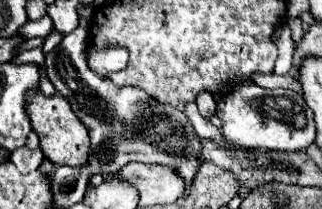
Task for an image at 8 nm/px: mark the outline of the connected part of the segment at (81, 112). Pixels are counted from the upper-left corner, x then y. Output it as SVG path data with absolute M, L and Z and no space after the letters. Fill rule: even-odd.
M81 16L79 26L65 34L55 50L45 58L45 72L57 94L65 96L77 114L77 118L89 128L89 164L81 166L81 174L113 174L121 168L121 162L155 162L173 166L181 178L185 178L185 192L189 192L193 178L201 166L201 142L187 120L187 116L171 106L163 106L149 98L139 88L119 88L109 78L97 76L87 68L85 48L89 42L87 28L91 20Z

